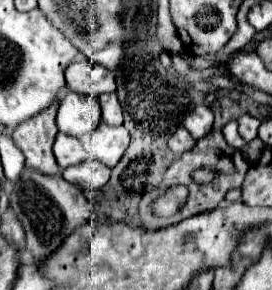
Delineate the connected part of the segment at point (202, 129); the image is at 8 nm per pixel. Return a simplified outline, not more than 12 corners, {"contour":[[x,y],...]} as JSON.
{"contour":[[195,106],[183,120],[189,134],[199,140],[214,124],[210,107]]}

